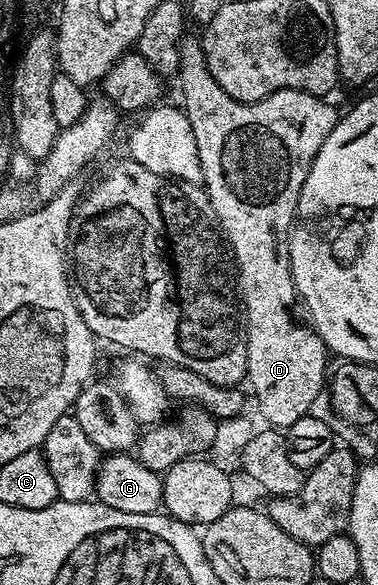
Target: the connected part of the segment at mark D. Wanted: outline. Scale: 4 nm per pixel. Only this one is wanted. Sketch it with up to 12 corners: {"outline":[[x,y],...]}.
{"outline":[[199,40],[180,97],[238,274],[247,384],[269,426],[309,416],[330,354],[288,234],[338,112],[236,101]]}

